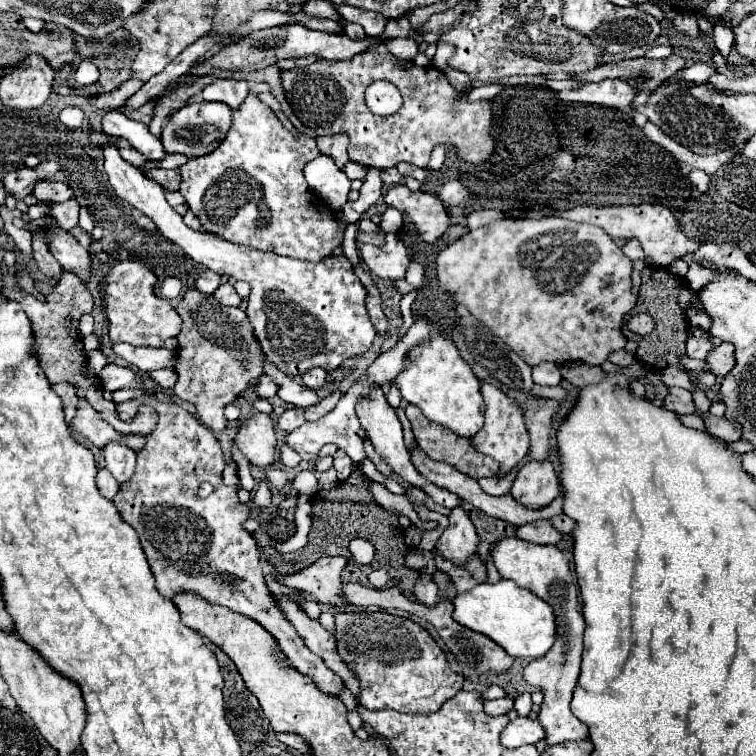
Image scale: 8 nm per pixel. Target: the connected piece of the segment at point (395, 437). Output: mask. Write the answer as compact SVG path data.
M382 391L372 393L368 401L360 403L358 417L360 417L362 427L366 429L368 439L370 439L370 441L372 441L372 445L374 445L374 451L376 451L376 453L386 461L386 465L388 465L388 467L392 467L392 471L394 471L396 475L400 475L400 477L402 477L404 481L408 481L410 485L414 485L414 487L418 487L418 489L422 489L422 491L424 491L424 493L426 493L434 503L438 503L438 505L444 505L444 507L448 507L448 509L452 509L452 507L460 505L460 501L458 501L458 497L456 497L454 493L448 493L448 491L444 491L442 487L436 487L434 483L430 483L424 475L420 475L420 473L416 471L416 467L412 465L412 459L410 459L410 451L406 449L404 439L402 439L402 425L400 425L398 417L396 417L394 409L388 405L388 401L386 401L386 397L384 397L384 393L382 393Z

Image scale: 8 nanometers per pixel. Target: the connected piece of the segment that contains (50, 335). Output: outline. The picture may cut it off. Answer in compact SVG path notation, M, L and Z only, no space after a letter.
M64 271L62 277L60 277L60 281L54 287L54 293L48 295L46 303L40 303L30 293L16 291L16 289L4 289L4 295L8 295L10 299L16 299L24 307L24 313L30 317L32 327L34 327L36 337L38 337L40 365L42 365L42 369L44 369L44 373L46 373L46 377L48 377L50 383L58 383L58 381L70 381L70 383L74 383L78 397L88 397L90 405L96 411L100 411L102 417L106 421L110 421L110 425L116 431L138 433L138 435L144 435L144 433L152 431L152 427L156 425L156 413L150 407L140 407L140 413L134 419L134 423L122 423L118 419L118 413L116 413L116 403L114 401L106 401L102 397L103 389L100 378L90 377L84 371L86 353L84 353L82 339L80 339L80 333L78 333L78 321L80 321L80 317L84 313L88 313L88 311L94 309L94 299L92 299L90 291L86 289L86 285L80 279L76 279L76 275Z

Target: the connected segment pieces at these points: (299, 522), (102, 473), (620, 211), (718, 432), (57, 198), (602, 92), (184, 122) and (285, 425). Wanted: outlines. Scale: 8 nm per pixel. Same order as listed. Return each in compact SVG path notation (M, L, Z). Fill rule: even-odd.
M301 494L298 497L295 512L297 532L287 541L276 543L276 549L278 549L280 553L293 552L298 549L298 544L301 544L301 548L307 544L312 523L312 506L310 500L305 495Z
M106 467L98 469L98 475L96 475L96 483L98 483L98 489L100 493L106 497L106 499L112 499L118 491L118 483L116 479L110 475L110 471Z
M620 205L620 207L610 207L610 209L596 209L596 207L574 207L568 211L560 213L562 217L574 219L574 221L586 221L586 223L594 223L598 227L602 227L604 231L608 231L614 239L630 239L636 237L640 239L644 253L648 259L652 259L656 265L668 267L672 261L680 259L682 255L696 251L700 245L690 241L684 233L680 233L676 219L672 215L672 211L664 205Z
M706 413L708 421L706 421L706 427L710 429L712 435L724 439L724 441L738 441L740 439L740 427L736 427L734 423L726 421L724 417L722 419L714 419L710 413Z
M40 181L34 187L35 197L40 202L64 202L74 197L74 192L66 183L58 183L58 181Z
M604 79L600 83L586 83L574 91L560 91L558 99L570 103L594 103L614 109L626 109L636 99L636 89L620 79Z
M194 101L186 103L168 117L166 127L162 129L162 145L168 153L184 153L188 157L200 157L214 151L216 145L224 141L224 135L232 123L232 109L226 103L208 103Z
M292 407L292 409L286 409L280 419L278 419L278 429L282 429L284 433L290 433L292 429L298 429L302 423L304 423L304 409L300 407Z

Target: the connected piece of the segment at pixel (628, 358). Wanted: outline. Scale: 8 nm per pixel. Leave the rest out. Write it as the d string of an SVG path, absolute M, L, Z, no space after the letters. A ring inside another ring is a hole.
M620 349L620 351L614 351L612 355L608 355L608 361L616 363L616 365L622 365L622 367L628 367L636 361L636 357L634 357L634 353L630 353L626 349Z

